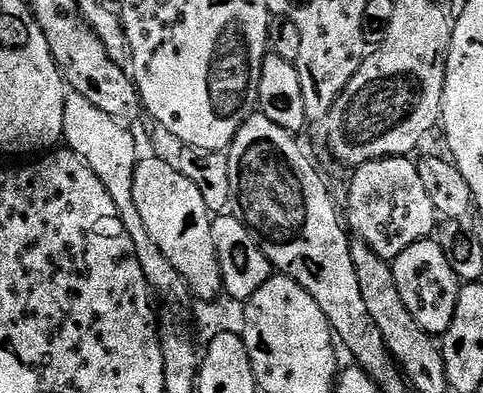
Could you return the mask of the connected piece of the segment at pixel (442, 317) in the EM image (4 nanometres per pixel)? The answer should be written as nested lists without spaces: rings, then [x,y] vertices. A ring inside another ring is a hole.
[[[424,239],[410,244],[406,252],[402,252],[390,262],[394,281],[402,294],[402,301],[410,310],[410,315],[422,329],[431,336],[443,336],[455,318],[462,287],[460,277],[454,272],[448,251],[435,239]]]

